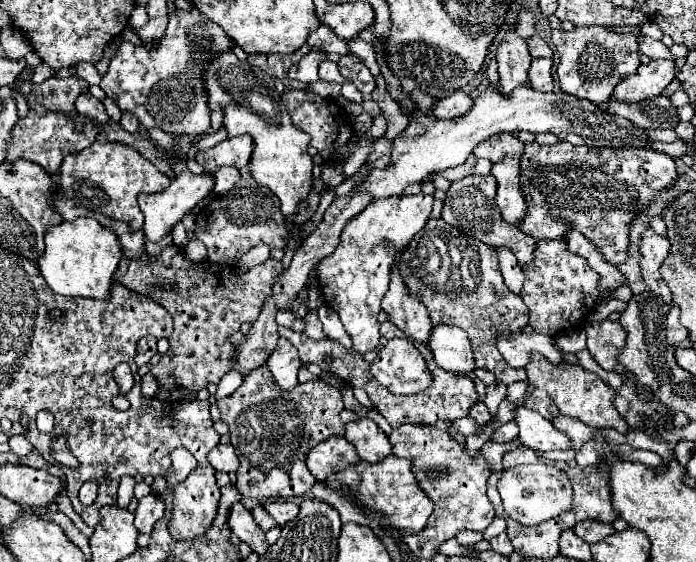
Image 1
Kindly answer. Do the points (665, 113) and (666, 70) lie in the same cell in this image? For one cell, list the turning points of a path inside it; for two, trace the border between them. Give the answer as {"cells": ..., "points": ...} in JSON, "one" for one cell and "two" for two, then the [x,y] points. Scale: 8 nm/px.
{"cells":"two","points":[[611,99],[622,100],[626,103],[631,103],[642,99],[648,99],[648,97],[658,96],[660,94]]}

